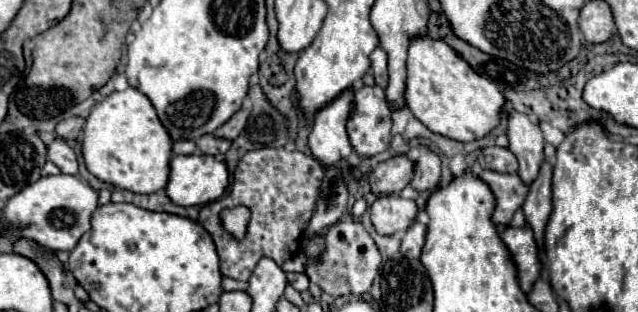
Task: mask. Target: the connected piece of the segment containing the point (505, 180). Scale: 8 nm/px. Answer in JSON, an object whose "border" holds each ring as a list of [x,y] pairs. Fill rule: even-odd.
{"border":[[[483,171],[479,177],[491,187],[497,199],[493,221],[509,225],[513,219],[513,213],[523,205],[529,193],[529,185],[525,185],[517,173],[509,175],[509,173],[497,173],[497,171]]]}

